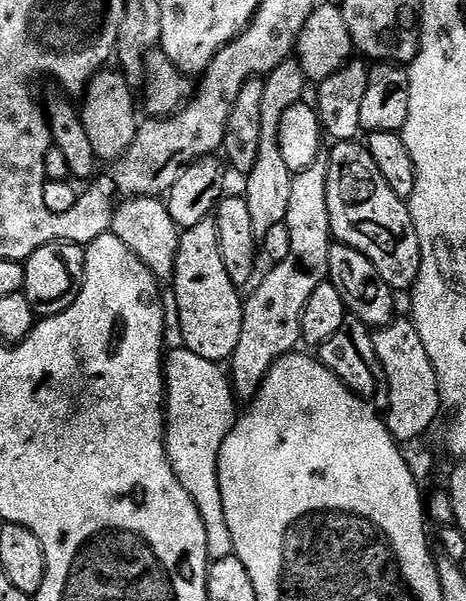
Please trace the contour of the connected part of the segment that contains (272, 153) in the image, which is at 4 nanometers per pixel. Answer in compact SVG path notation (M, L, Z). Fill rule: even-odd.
M295 58L283 60L273 72L263 77L263 81L262 139L258 142L258 162L254 162L254 170L246 173L248 185L242 189L244 200L250 206L257 238L263 238L271 228L283 224L286 210L290 210L290 186L294 174L290 166L286 166L282 150L278 150L278 126L282 114L286 114L290 106L301 103L305 99L304 91L310 87L308 76L302 70L300 61Z

